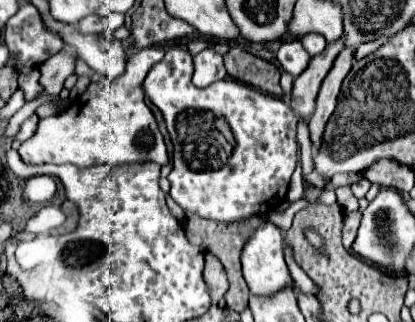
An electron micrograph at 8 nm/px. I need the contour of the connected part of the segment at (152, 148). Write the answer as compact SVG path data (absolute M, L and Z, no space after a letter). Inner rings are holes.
M147 47L133 55L127 69L115 81L103 77L99 83L91 83L87 91L71 103L63 113L41 119L33 137L21 143L19 155L29 165L41 163L73 163L77 167L93 165L131 165L131 163L169 163L169 153L163 135L151 109L145 103L143 81L149 69L163 59L163 49Z

